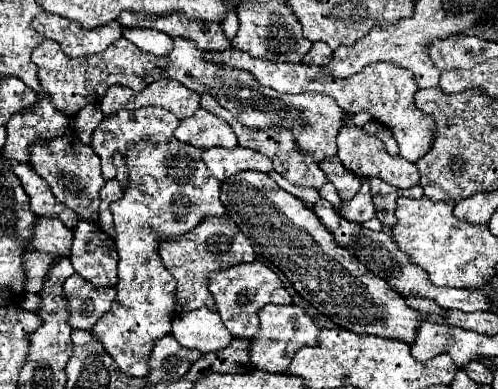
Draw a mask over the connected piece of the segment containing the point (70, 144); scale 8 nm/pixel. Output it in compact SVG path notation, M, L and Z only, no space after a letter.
M63 134L49 140L39 140L29 146L29 166L49 184L57 202L69 206L81 220L99 226L99 190L105 186L101 176L101 160L95 150L83 144L75 134Z

